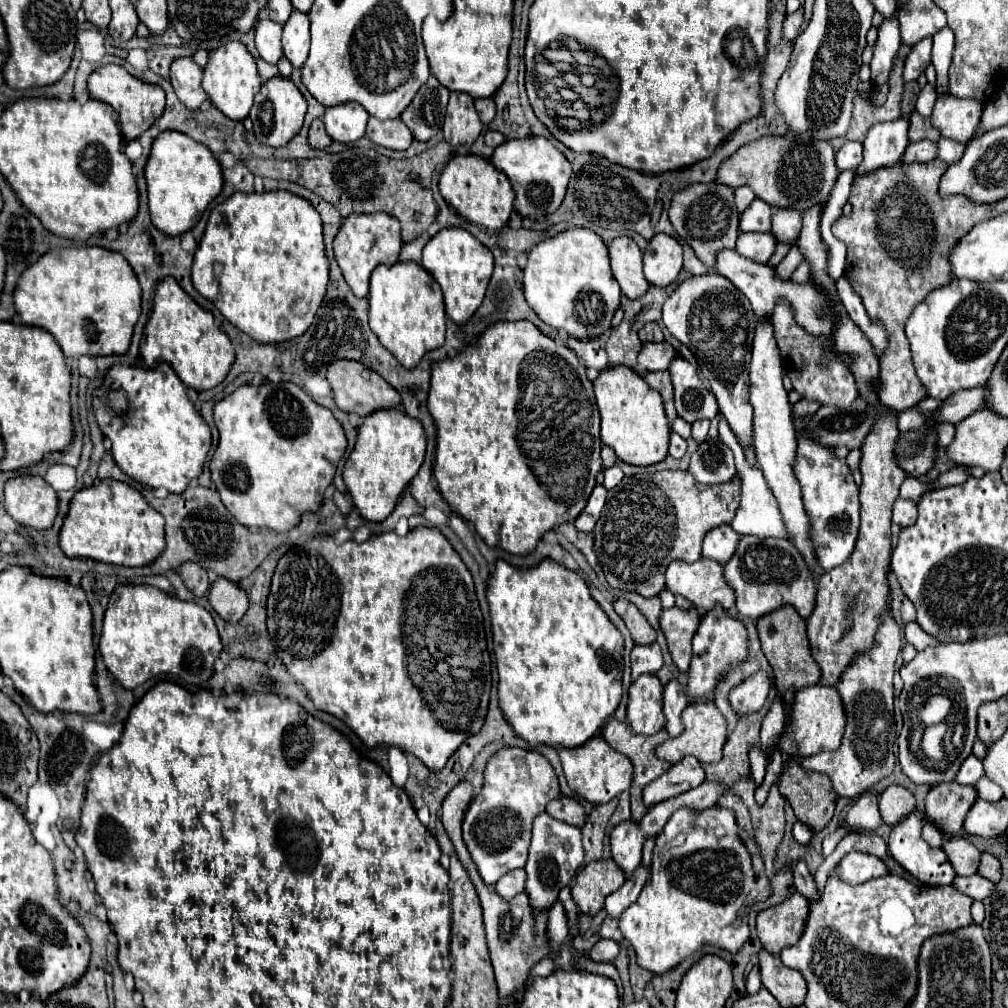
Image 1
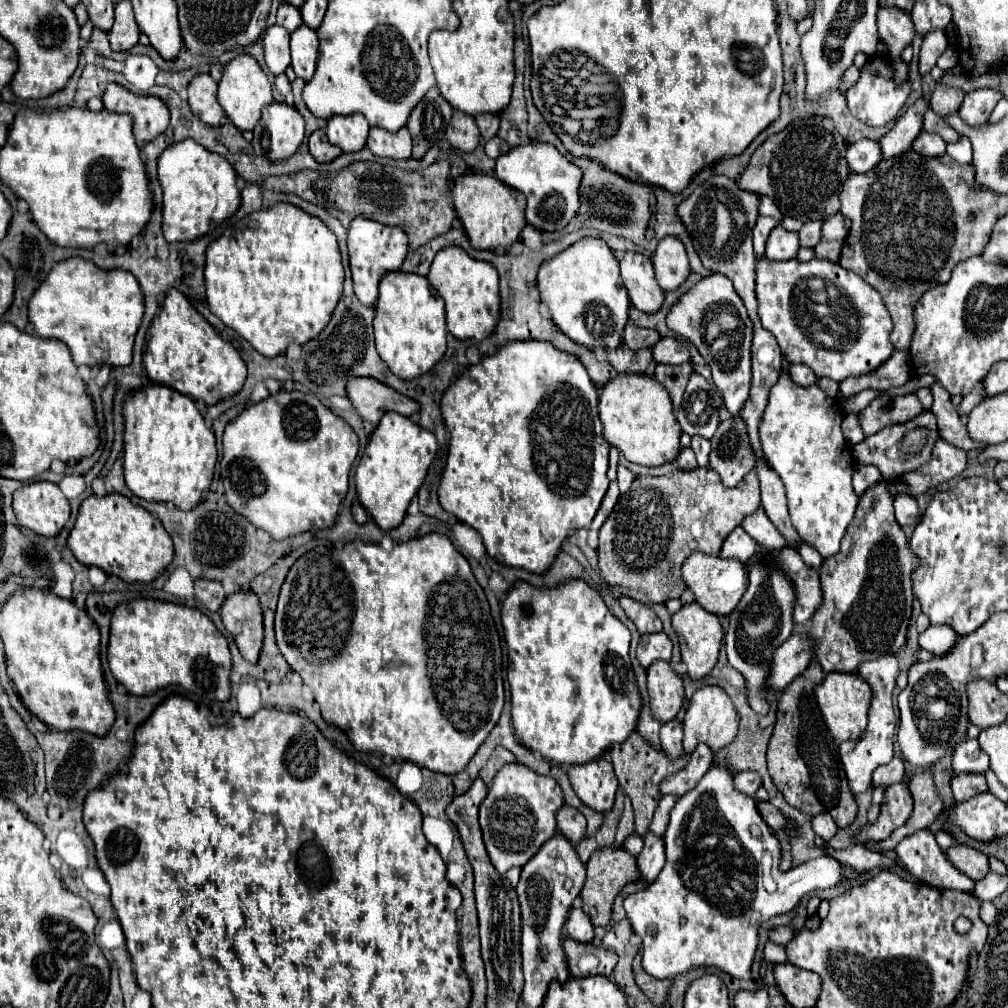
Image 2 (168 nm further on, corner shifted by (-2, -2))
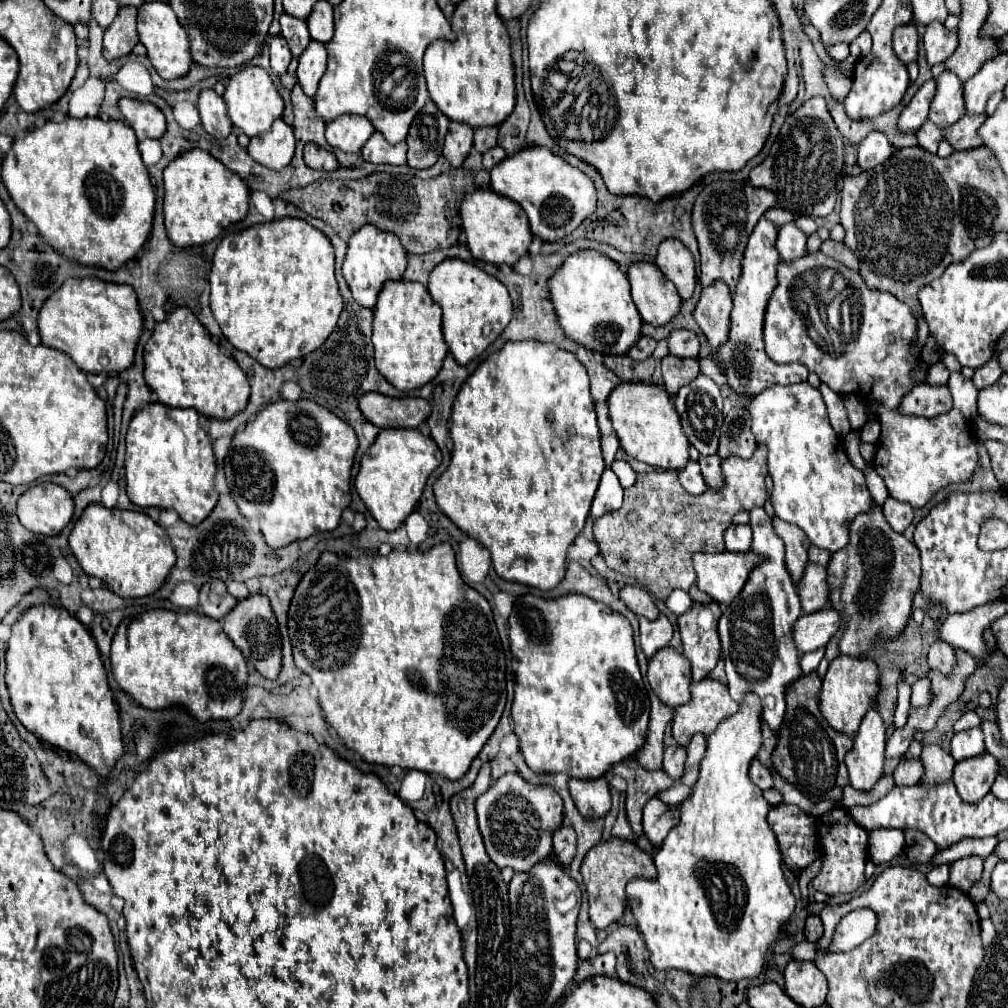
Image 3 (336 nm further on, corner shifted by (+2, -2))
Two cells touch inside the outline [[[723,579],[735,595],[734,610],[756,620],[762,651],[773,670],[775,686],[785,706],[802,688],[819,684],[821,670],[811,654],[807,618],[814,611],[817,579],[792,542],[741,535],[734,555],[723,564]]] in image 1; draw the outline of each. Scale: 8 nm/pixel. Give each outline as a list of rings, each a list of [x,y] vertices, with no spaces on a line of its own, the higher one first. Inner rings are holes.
[[[741,535],[734,555],[723,564],[723,579],[734,592],[734,610],[746,618],[758,621],[764,614],[781,606],[794,607],[805,619],[814,611],[817,579],[787,539]]]
[[[781,606],[758,618],[759,640],[762,651],[773,670],[775,686],[785,706],[790,707],[794,694],[802,688],[819,684],[821,670],[811,654],[807,633],[807,619],[797,614],[792,606]]]

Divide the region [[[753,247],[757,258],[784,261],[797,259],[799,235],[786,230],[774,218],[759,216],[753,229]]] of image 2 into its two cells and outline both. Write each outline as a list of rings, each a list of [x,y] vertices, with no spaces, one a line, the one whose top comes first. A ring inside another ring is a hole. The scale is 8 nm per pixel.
[[[759,216],[753,229],[753,247],[757,258],[765,257],[765,249],[772,230],[779,225],[774,218]]]
[[[777,225],[768,238],[765,257],[774,261],[797,259],[799,248],[801,248],[799,235]]]

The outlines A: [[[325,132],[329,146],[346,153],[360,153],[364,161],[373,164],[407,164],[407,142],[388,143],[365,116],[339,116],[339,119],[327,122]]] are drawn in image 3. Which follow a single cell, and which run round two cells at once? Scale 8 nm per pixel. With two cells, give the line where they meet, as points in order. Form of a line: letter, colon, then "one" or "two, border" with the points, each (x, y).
A: two, border (375, 131), (367, 138), (360, 148), (360, 152)

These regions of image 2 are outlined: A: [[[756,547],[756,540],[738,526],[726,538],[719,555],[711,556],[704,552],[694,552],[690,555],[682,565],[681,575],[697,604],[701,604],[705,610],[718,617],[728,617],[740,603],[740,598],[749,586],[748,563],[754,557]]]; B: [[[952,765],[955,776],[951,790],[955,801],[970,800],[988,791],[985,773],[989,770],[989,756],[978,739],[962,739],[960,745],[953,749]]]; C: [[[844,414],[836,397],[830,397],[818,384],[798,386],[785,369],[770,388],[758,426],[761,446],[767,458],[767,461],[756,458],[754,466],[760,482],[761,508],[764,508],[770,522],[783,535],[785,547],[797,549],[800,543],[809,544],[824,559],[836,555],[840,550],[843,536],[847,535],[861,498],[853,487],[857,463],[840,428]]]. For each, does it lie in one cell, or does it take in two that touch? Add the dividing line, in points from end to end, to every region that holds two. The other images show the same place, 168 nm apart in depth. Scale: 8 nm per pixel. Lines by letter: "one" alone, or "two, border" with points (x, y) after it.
A: two, border (719, 556), (732, 557), (747, 564)
B: two, border (955, 773), (967, 771), (984, 773)
C: two, border (767, 461), (784, 486), (791, 524), (803, 542)

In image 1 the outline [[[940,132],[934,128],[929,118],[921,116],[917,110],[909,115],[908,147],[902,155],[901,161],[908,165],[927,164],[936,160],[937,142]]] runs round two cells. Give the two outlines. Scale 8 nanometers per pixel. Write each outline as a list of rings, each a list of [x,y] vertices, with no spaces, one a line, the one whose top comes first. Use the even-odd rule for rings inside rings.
[[[917,110],[909,115],[908,140],[909,142],[919,142],[919,140],[930,140],[937,143],[940,140],[940,132],[934,128],[929,118],[921,116]]]
[[[919,140],[919,142],[909,142],[908,147],[902,155],[901,161],[908,165],[927,164],[936,160],[937,143],[930,140]]]

